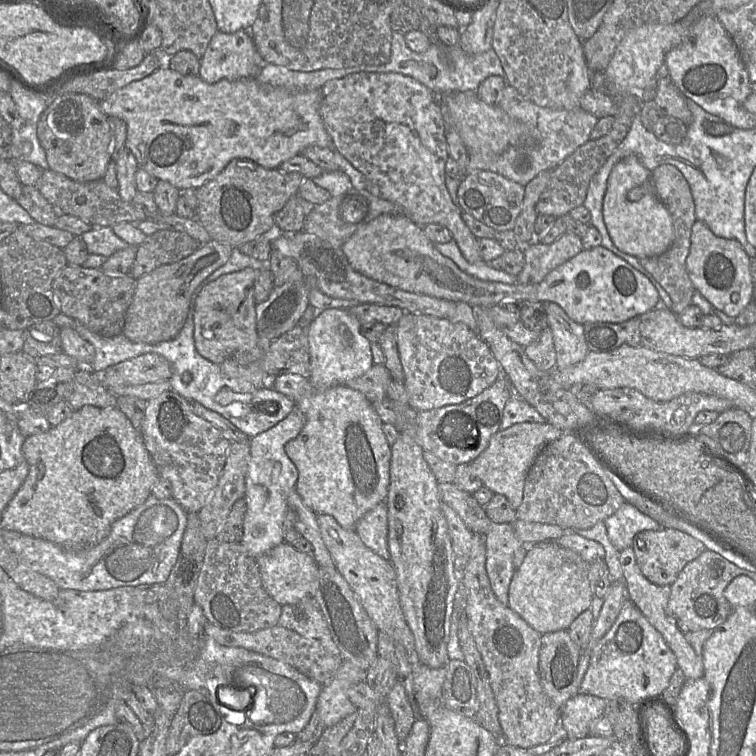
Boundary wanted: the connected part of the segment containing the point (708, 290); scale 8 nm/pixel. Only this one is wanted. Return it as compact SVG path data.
M696 220L692 226L686 271L696 291L715 309L732 318L736 318L753 301L751 258L739 242L715 236L700 220Z

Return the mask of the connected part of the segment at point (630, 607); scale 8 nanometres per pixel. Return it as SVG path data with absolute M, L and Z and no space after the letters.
M627 599L612 627L591 651L589 666L579 693L606 700L624 698L635 704L646 696L663 692L677 668L676 657L662 635L635 604Z

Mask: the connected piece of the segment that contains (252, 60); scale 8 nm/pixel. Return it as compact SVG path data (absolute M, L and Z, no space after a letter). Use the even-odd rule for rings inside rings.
M239 30L234 33L217 31L212 36L204 55L200 58L198 75L209 84L216 83L222 79L256 78L262 64L263 60L256 50L249 30Z

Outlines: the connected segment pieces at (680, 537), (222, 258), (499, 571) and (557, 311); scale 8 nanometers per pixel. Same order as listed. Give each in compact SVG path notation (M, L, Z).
M673 528L641 531L634 536L632 547L639 570L651 583L658 586L671 586L685 565L707 550L701 541Z
M210 240L188 257L162 265L139 278L125 314L122 334L132 342L146 344L174 339L185 324L193 293L210 274L229 260L232 249L228 244Z
M492 522L488 533L485 536L486 562L485 569L488 575L491 589L497 599L503 604L509 605L509 587L515 573L513 557L517 549L524 547L530 550L537 543L522 543L516 536L513 525L508 523Z
M544 302L548 327L553 334L556 353L554 369L564 370L584 360L589 352L583 334L583 324L574 322L556 303Z

